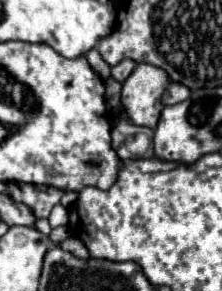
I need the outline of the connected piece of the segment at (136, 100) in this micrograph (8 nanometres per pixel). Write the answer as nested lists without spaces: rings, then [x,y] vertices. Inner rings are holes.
[[[142,65],[132,71],[132,75],[122,85],[120,101],[128,119],[134,125],[154,129],[158,123],[158,115],[162,113],[160,95],[164,93],[170,79],[166,79],[164,71],[158,67]]]

